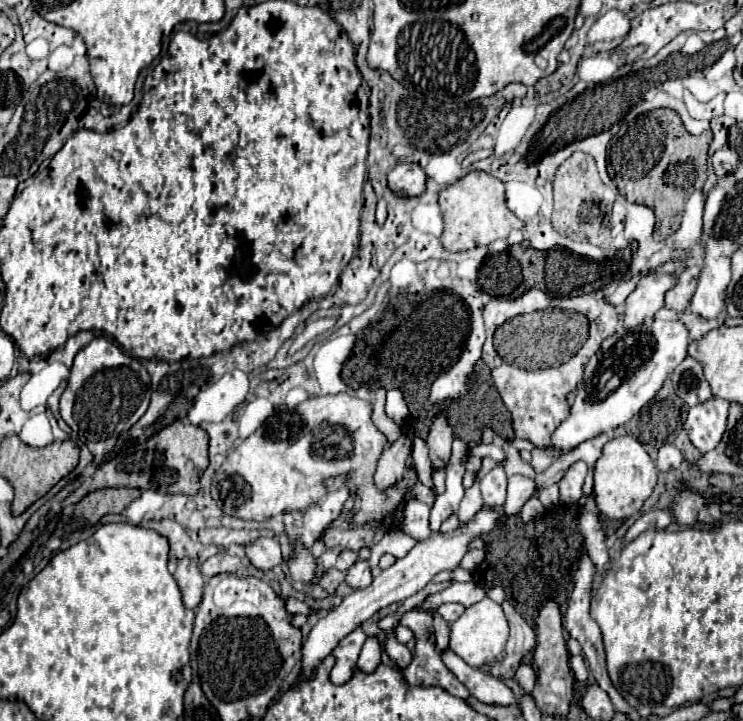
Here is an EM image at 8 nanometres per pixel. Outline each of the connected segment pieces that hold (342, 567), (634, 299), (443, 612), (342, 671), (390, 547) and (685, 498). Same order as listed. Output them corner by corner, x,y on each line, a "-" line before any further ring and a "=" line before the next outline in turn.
343,549
341,553
339,553
339,557
337,557
337,569
339,571
347,571
353,563
357,561
357,553
355,551
349,551
349,549
=
649,273
639,279
635,291
625,301
623,325
637,327
645,317
653,317
663,307
665,293
675,285
675,275
=
443,603
439,609
437,609
437,613
447,621
447,623
453,623
455,619
459,619
459,615
465,611
465,607
463,605
459,605
459,603
=
359,626
334,649
335,665
329,675
333,685
343,685
353,677
353,671
355,671
355,665
357,665
357,659
365,641
367,641
367,635
=
397,531
397,533
387,533
381,545
385,545
387,553
393,553
395,557
405,557
417,543
419,543
417,539
409,535
401,535
401,531
=
681,491
679,497
677,497
677,503
673,505
673,515
675,515
675,521
677,523
683,523
683,525
693,525
697,521
697,513
699,509
707,503
705,497
693,493
693,491

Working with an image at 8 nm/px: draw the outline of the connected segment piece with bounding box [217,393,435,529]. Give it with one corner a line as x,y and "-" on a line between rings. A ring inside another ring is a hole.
337,393
311,397
293,409
281,405
261,427
243,439
219,467
217,481
223,511
231,517
253,521
263,521
283,511
303,511
325,495
323,479
349,473
359,497
359,513
353,525
359,527
367,521
379,521
387,529
397,527
405,499
415,497
431,505
435,495
421,483
413,485
413,469
409,469
397,485
387,491
377,491
373,487
373,473
385,445
385,435
371,423
371,405
363,399
-
411,485
413,493
407,493

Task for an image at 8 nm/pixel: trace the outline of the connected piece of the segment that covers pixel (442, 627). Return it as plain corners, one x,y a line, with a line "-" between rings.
435,613
435,621
433,621
433,629
435,629
435,645
439,651
447,651
447,643
449,643
449,625

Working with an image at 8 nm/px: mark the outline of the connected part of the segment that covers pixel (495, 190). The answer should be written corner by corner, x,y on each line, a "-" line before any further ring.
471,171
463,179
445,187
439,193
439,207
445,219
441,243
447,251
467,251
477,245
489,245
497,239
507,239
513,229
523,229
523,221
505,205
503,183
485,171

